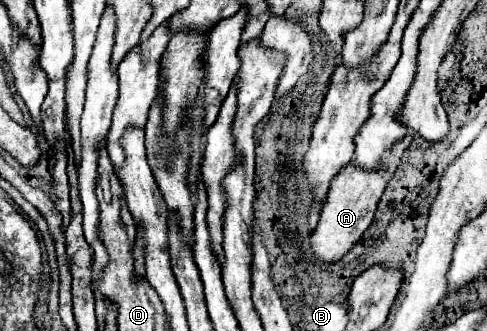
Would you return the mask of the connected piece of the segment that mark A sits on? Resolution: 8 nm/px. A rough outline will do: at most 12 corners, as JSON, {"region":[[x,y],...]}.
{"region":[[414,133],[392,151],[388,171],[332,181],[310,249],[336,263],[374,219],[376,205]]}

